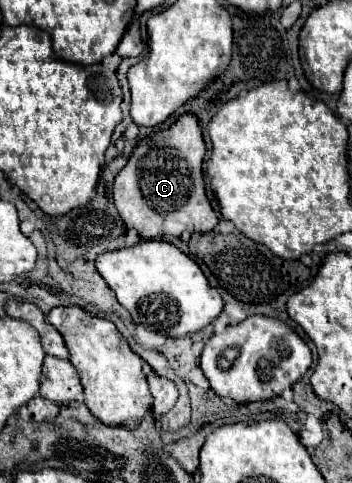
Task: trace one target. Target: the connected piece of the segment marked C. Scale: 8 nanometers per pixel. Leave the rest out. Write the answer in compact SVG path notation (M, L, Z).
M184 114L172 128L140 140L128 164L114 178L114 204L124 224L134 228L142 240L158 240L164 236L178 238L182 232L212 232L218 224L218 216L204 190L204 154L206 146L194 114Z

